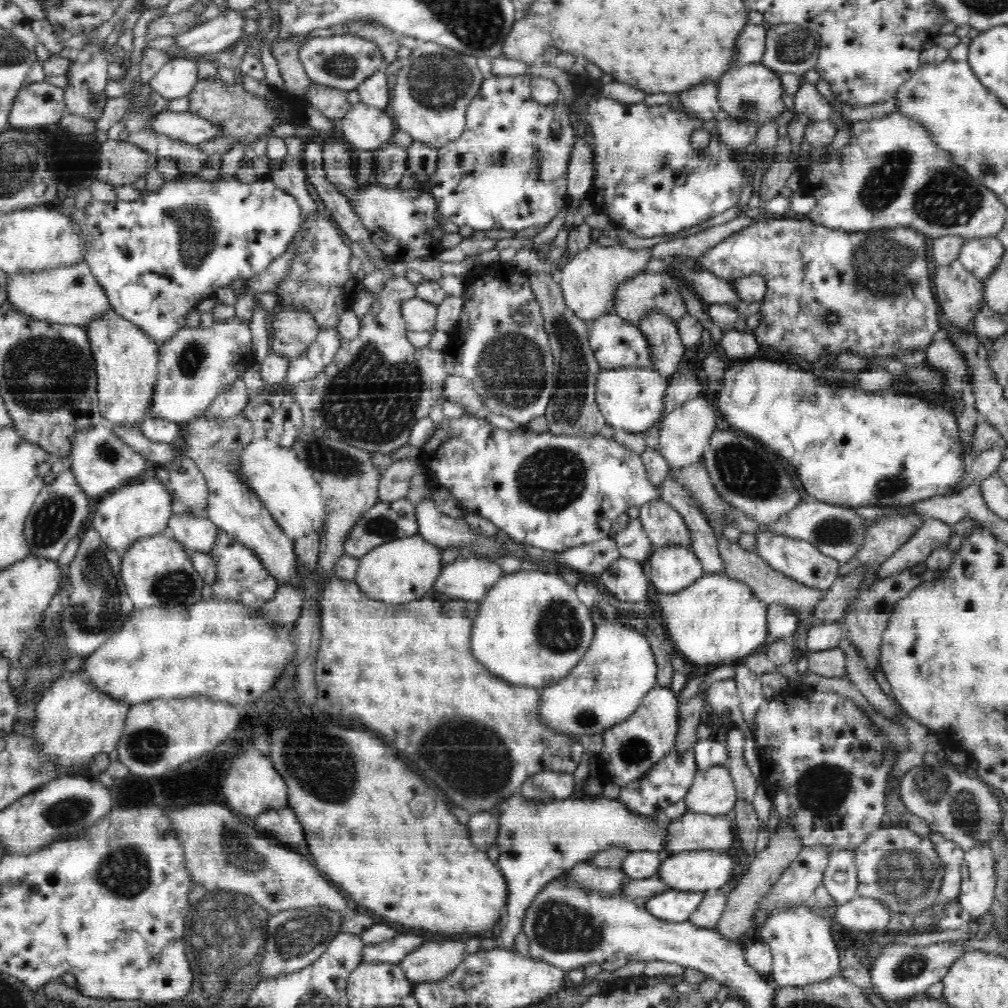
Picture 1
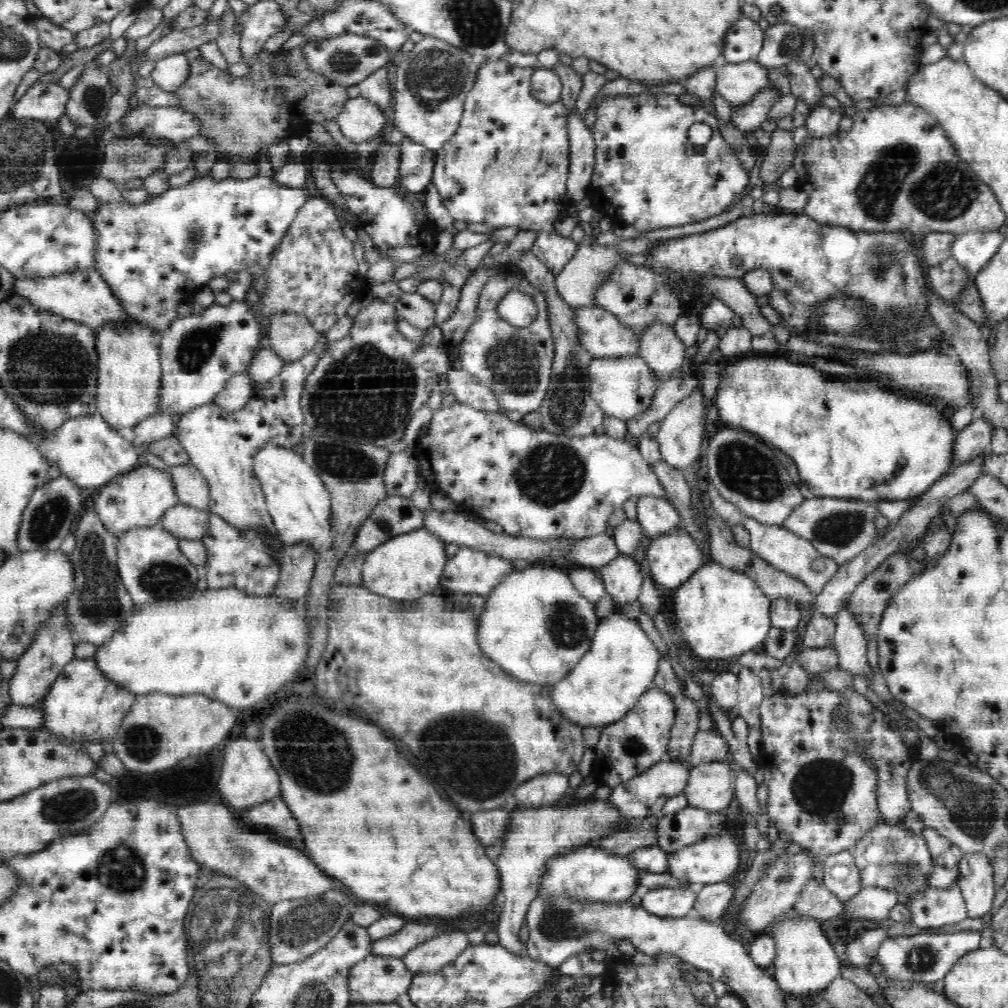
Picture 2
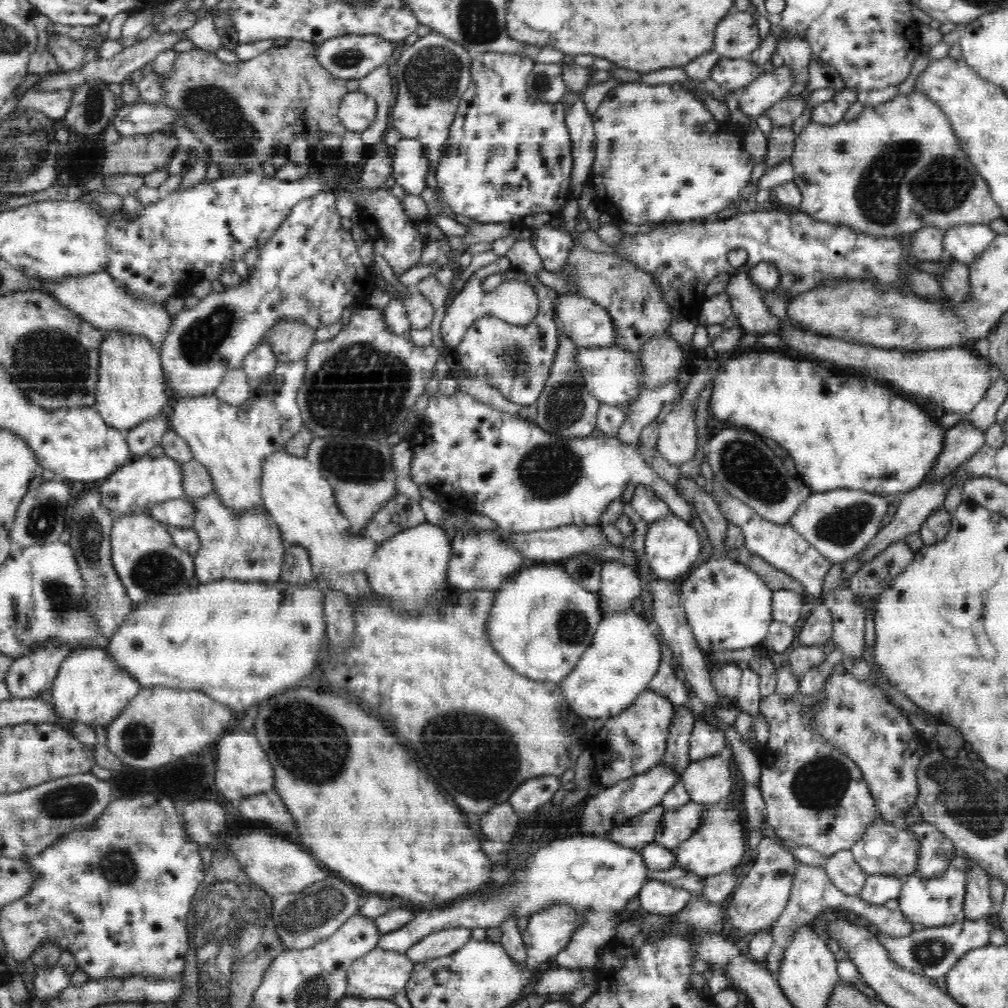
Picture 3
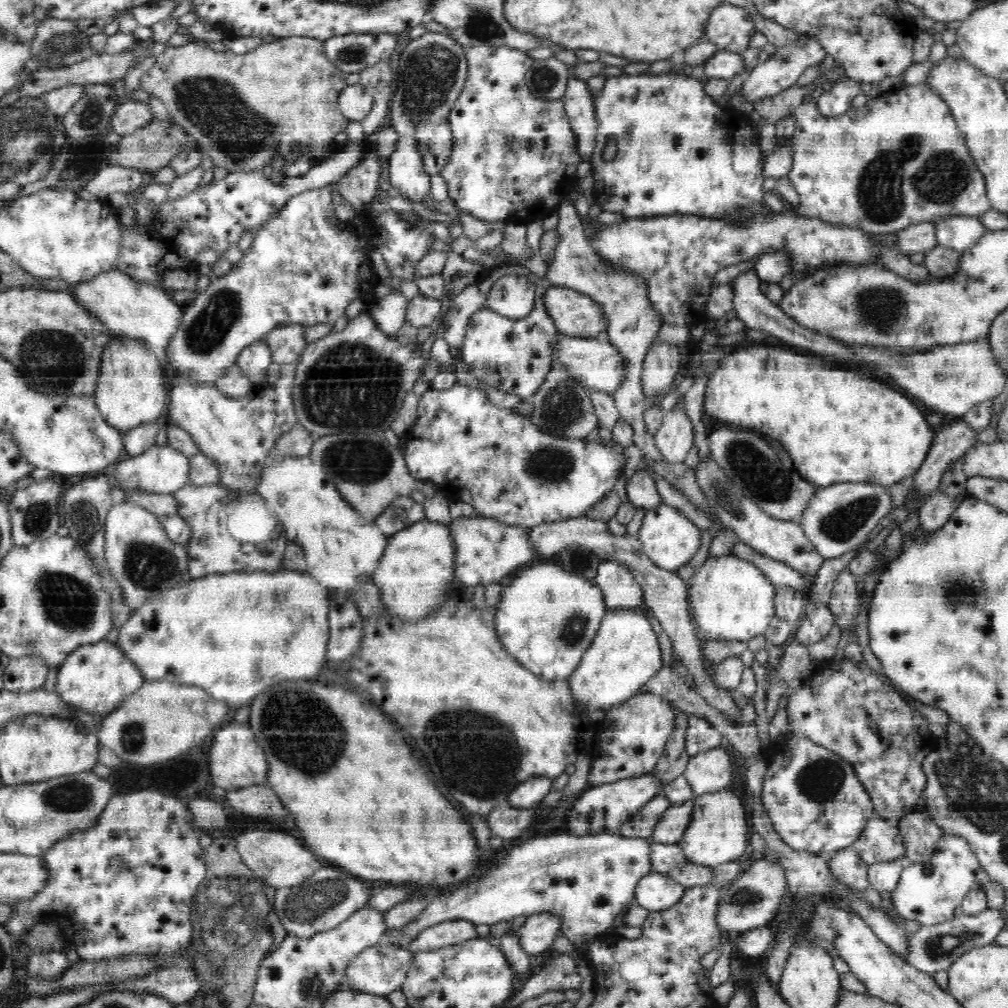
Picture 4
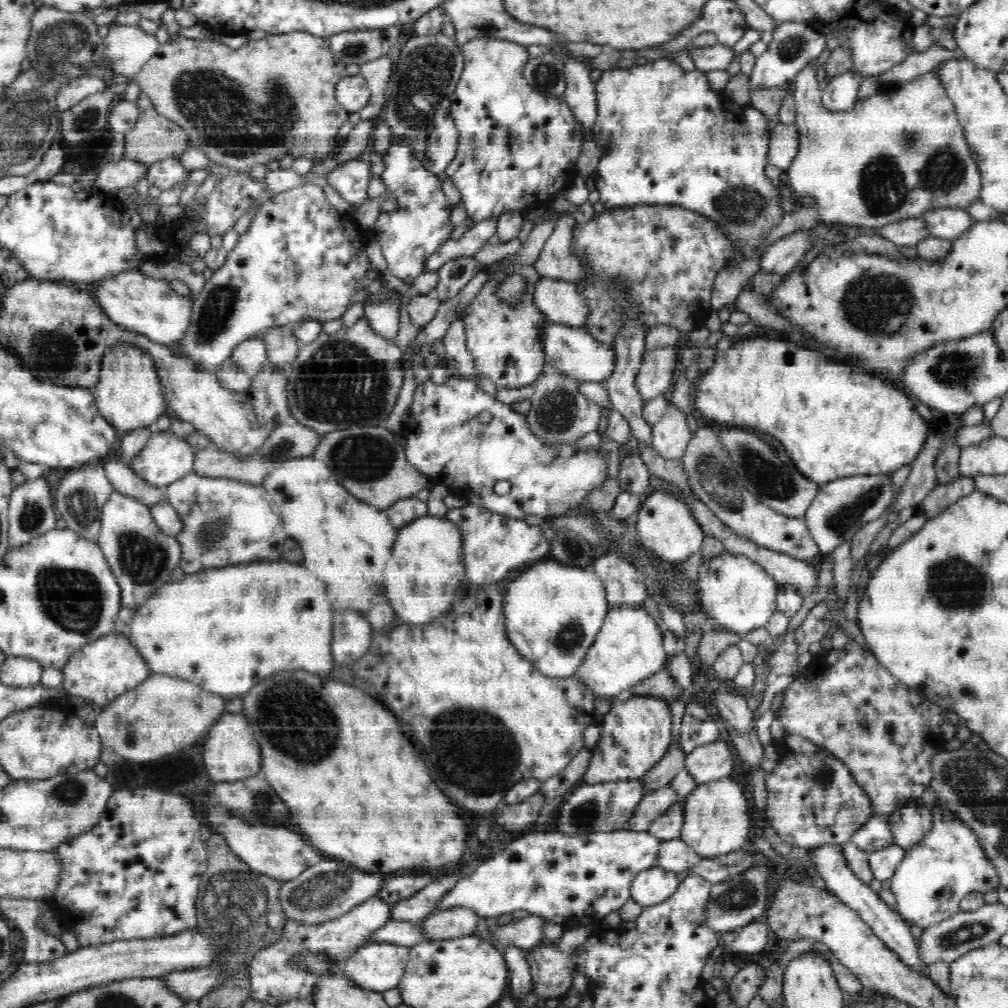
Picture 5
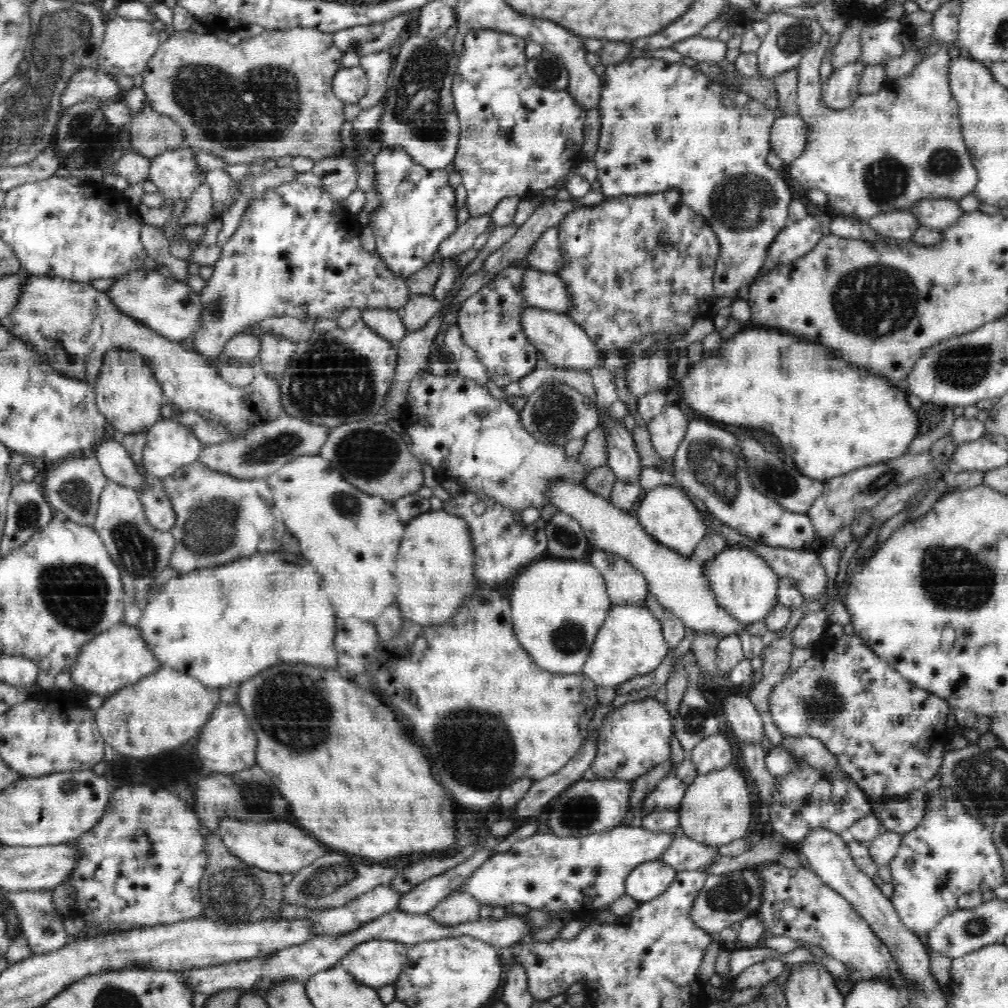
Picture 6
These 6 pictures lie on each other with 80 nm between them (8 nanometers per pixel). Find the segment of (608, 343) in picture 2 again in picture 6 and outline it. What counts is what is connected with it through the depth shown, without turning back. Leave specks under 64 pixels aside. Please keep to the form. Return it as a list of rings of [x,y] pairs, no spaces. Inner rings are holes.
[[[526,265],[521,280],[524,280],[522,293],[528,305],[566,316],[574,312],[572,292],[556,273],[542,272]]]

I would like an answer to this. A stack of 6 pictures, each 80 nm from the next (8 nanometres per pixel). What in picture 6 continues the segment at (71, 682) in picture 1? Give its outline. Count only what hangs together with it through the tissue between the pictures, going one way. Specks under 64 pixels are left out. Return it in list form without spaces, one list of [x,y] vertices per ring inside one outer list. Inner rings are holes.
[[[122,620],[108,631],[96,635],[86,646],[83,646],[70,665],[70,672],[75,682],[74,690],[82,690],[87,695],[94,692],[104,698],[138,683],[159,668],[158,662],[155,662],[150,650],[147,650],[146,643],[139,638],[137,628]]]

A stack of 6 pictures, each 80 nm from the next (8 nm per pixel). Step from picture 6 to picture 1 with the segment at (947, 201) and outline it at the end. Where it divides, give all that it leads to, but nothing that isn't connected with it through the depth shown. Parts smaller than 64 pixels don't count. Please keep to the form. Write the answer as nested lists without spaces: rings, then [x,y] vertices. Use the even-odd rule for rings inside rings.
[[[996,236],[967,239],[960,247],[957,259],[978,280],[989,277],[1003,257],[1004,246]]]

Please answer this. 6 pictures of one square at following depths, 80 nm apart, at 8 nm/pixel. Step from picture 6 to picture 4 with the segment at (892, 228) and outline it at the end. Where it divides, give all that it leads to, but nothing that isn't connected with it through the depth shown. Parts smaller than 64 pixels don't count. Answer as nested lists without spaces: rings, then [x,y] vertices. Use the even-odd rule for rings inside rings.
[[[922,223],[912,226],[906,231],[897,232],[895,243],[898,245],[898,252],[902,255],[912,253],[923,254],[934,245],[938,245],[936,229],[932,223]]]

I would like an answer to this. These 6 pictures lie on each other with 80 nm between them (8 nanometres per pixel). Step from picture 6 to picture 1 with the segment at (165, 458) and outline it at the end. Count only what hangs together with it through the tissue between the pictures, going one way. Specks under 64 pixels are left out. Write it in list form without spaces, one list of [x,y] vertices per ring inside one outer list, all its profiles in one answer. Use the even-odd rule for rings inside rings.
[[[154,473],[146,474],[140,482],[127,485],[124,488],[118,488],[112,495],[95,503],[96,512],[94,512],[93,521],[90,522],[96,527],[104,543],[120,556],[122,551],[132,547],[140,539],[162,534],[176,508],[172,503],[172,495],[168,492],[167,486],[158,481]]]

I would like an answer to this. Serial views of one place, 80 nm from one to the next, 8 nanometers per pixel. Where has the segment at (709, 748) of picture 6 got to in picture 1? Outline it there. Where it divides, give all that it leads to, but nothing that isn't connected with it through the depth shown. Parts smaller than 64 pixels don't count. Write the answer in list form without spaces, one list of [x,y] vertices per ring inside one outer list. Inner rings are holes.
[[[726,765],[711,766],[707,769],[698,768],[693,785],[685,796],[687,810],[698,815],[726,815],[734,808],[737,792],[733,778]]]

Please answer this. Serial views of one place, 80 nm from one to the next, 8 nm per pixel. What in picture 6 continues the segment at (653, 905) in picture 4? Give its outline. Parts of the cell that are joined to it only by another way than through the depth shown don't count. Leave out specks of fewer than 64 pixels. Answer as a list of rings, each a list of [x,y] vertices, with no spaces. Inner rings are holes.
[[[661,858],[646,862],[629,872],[625,880],[625,894],[639,903],[649,903],[672,886],[676,873],[676,869]]]

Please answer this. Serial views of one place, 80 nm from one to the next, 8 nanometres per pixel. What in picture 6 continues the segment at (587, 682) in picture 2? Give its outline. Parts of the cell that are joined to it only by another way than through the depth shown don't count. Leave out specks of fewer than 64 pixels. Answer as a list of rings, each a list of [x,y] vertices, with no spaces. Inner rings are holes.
[[[645,604],[613,605],[599,628],[582,673],[594,686],[612,686],[616,690],[632,678],[652,673],[669,652],[662,625]]]

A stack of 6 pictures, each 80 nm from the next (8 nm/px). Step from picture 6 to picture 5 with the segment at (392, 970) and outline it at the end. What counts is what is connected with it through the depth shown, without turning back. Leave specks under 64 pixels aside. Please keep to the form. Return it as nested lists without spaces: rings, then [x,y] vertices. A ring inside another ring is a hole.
[[[388,943],[360,946],[344,962],[343,975],[355,987],[384,992],[398,988],[409,963],[410,950]]]

